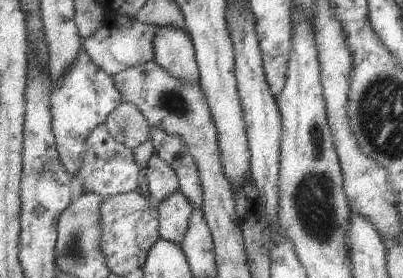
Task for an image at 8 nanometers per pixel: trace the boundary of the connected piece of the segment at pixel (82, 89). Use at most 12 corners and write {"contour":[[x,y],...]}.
{"contour":[[81,50],[51,88],[62,164],[80,172],[87,138],[123,103]]}

